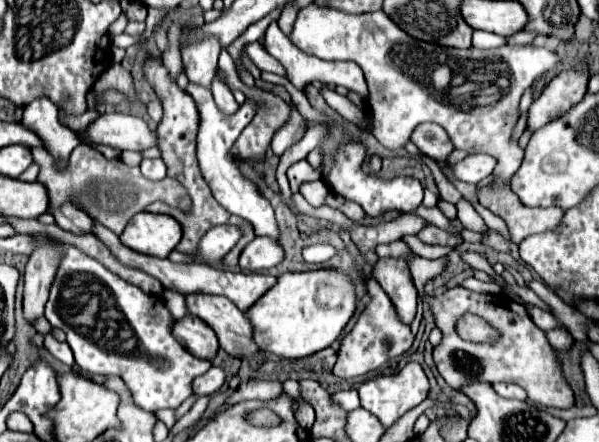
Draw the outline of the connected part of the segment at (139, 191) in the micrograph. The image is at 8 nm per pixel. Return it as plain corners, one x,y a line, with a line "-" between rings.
85,143
73,149
65,169
57,169
55,159
41,149
33,151
33,159
41,167
37,181
49,189
53,209
59,209
65,203
73,203
75,207
83,209
91,219
97,219
117,235
123,233
125,225
133,215
145,211
145,207
153,201
165,201
169,205
177,205
179,209
189,211
189,197
185,197
185,189
181,189
177,181
169,177
165,181
145,181
145,177
141,177
139,167
131,169
121,159
109,161

